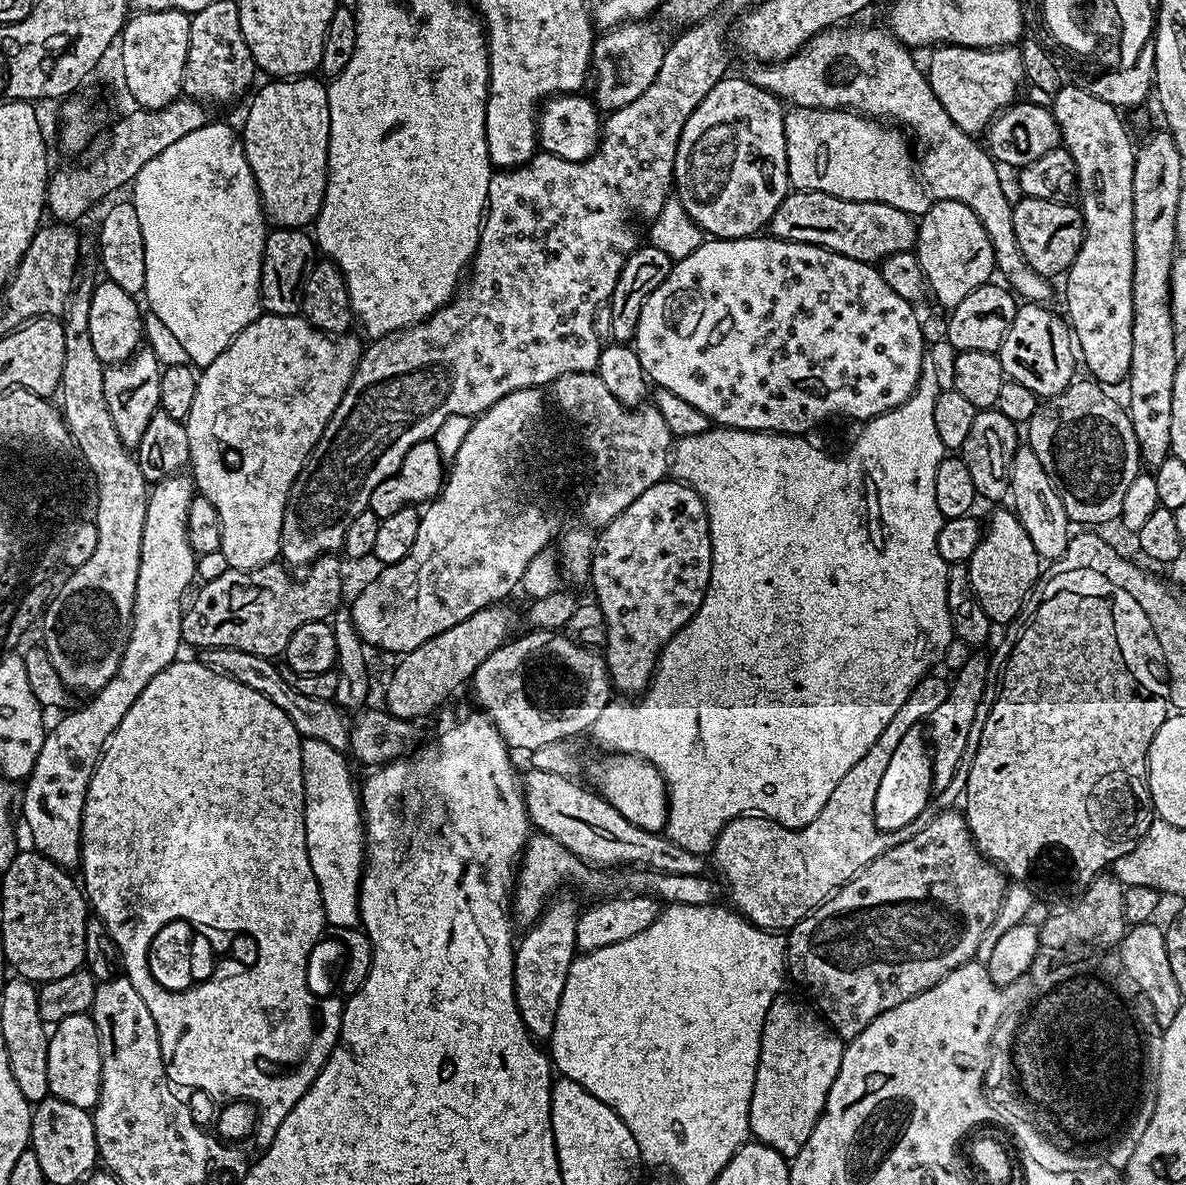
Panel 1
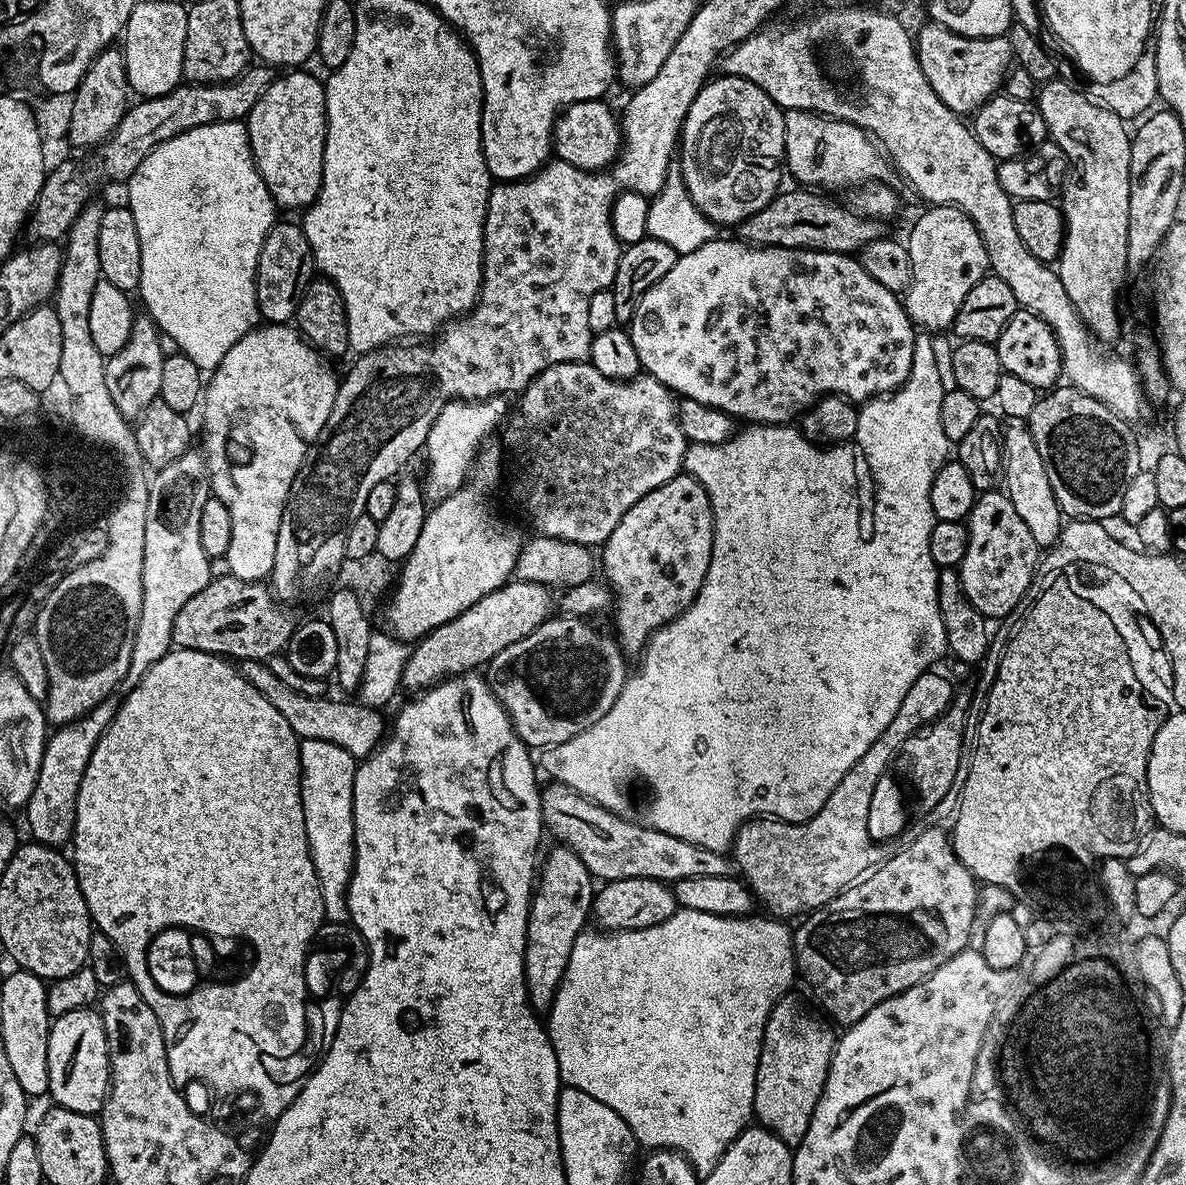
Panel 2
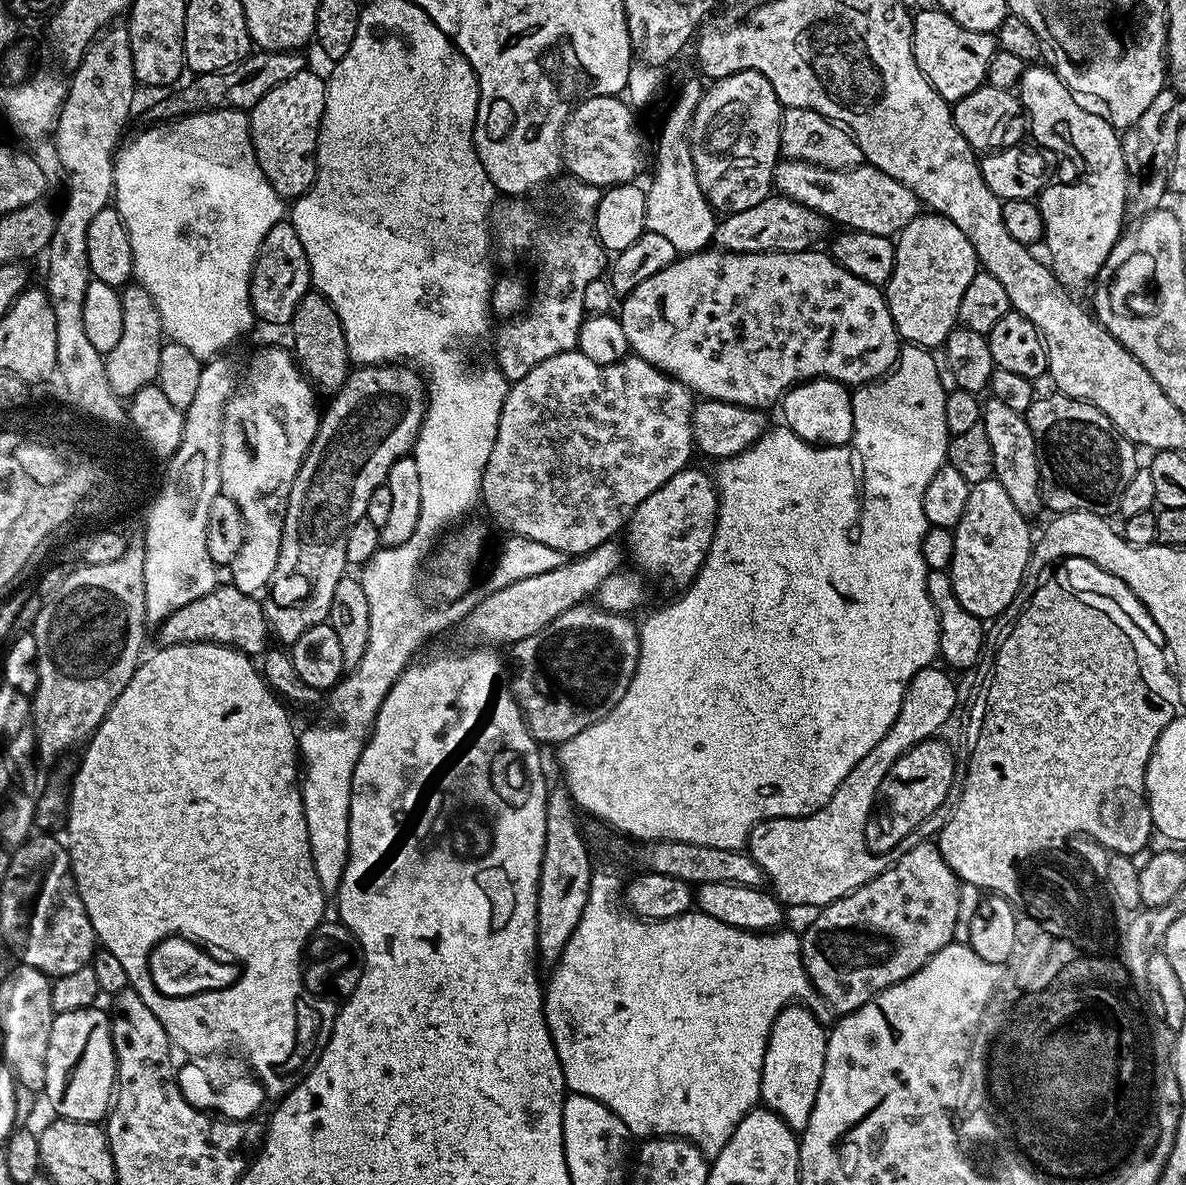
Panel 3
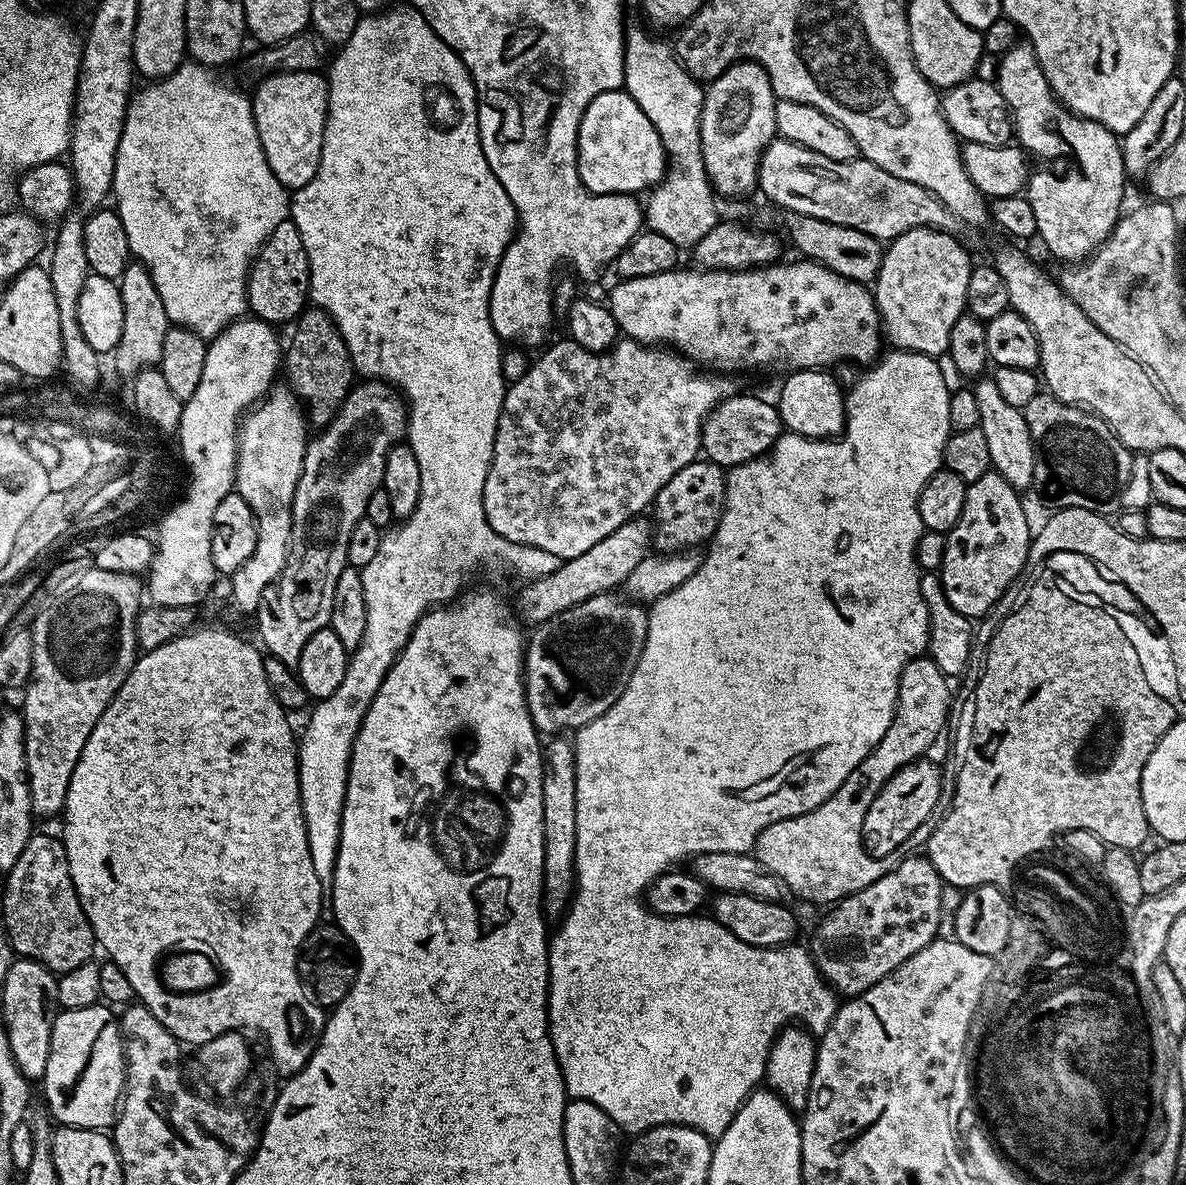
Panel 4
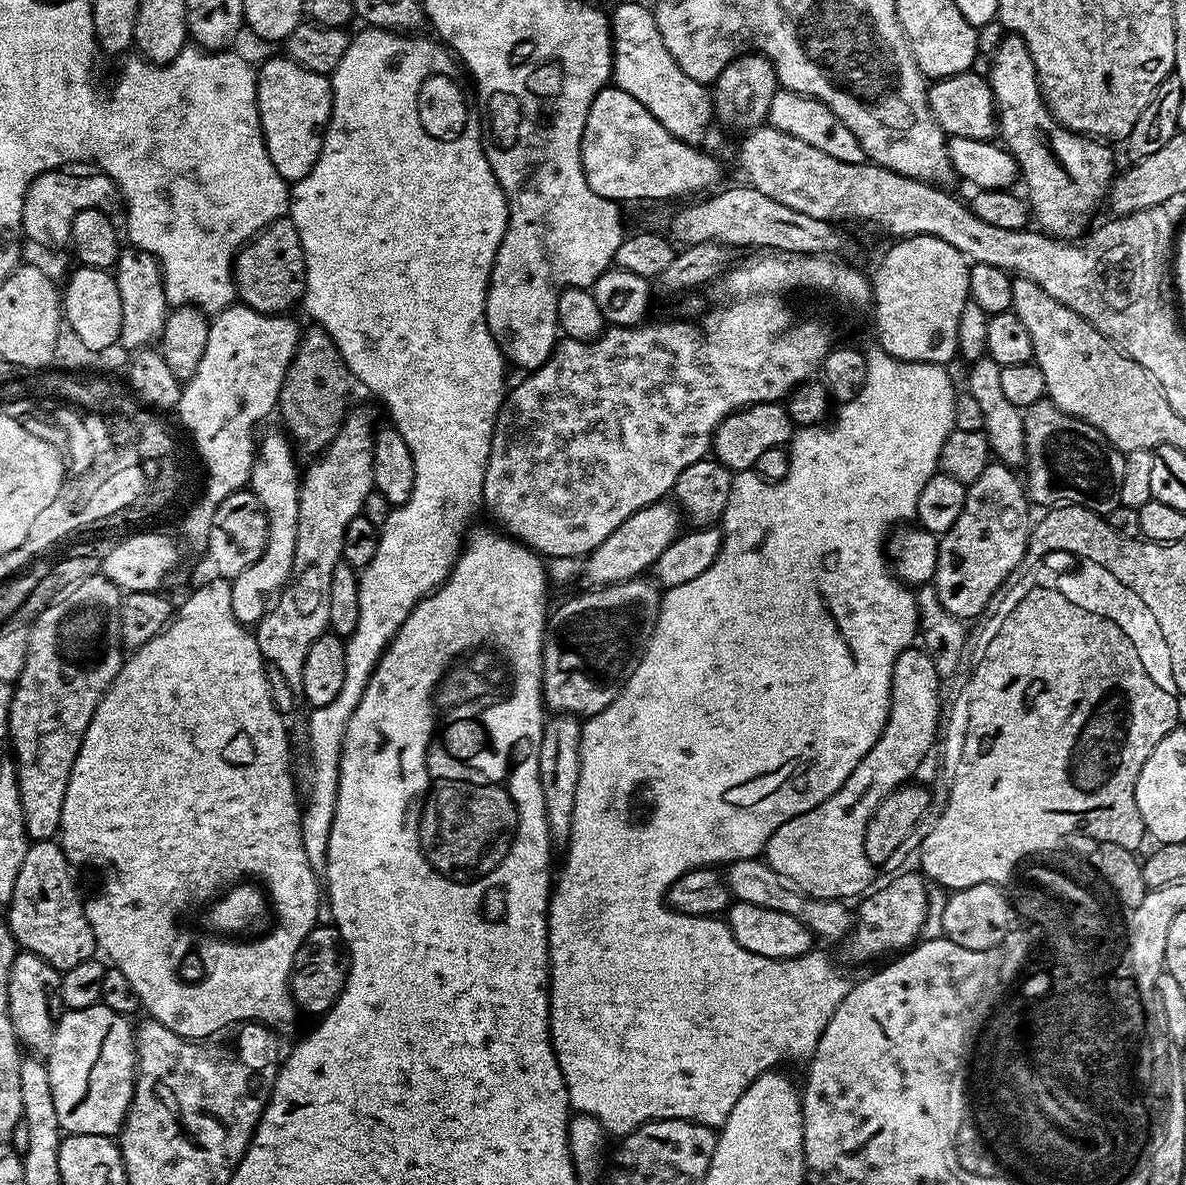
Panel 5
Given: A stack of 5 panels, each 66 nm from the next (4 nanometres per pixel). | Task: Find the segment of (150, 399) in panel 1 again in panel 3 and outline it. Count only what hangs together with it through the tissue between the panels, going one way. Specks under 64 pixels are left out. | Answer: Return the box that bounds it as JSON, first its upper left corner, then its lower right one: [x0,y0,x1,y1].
[104,283,165,398]

